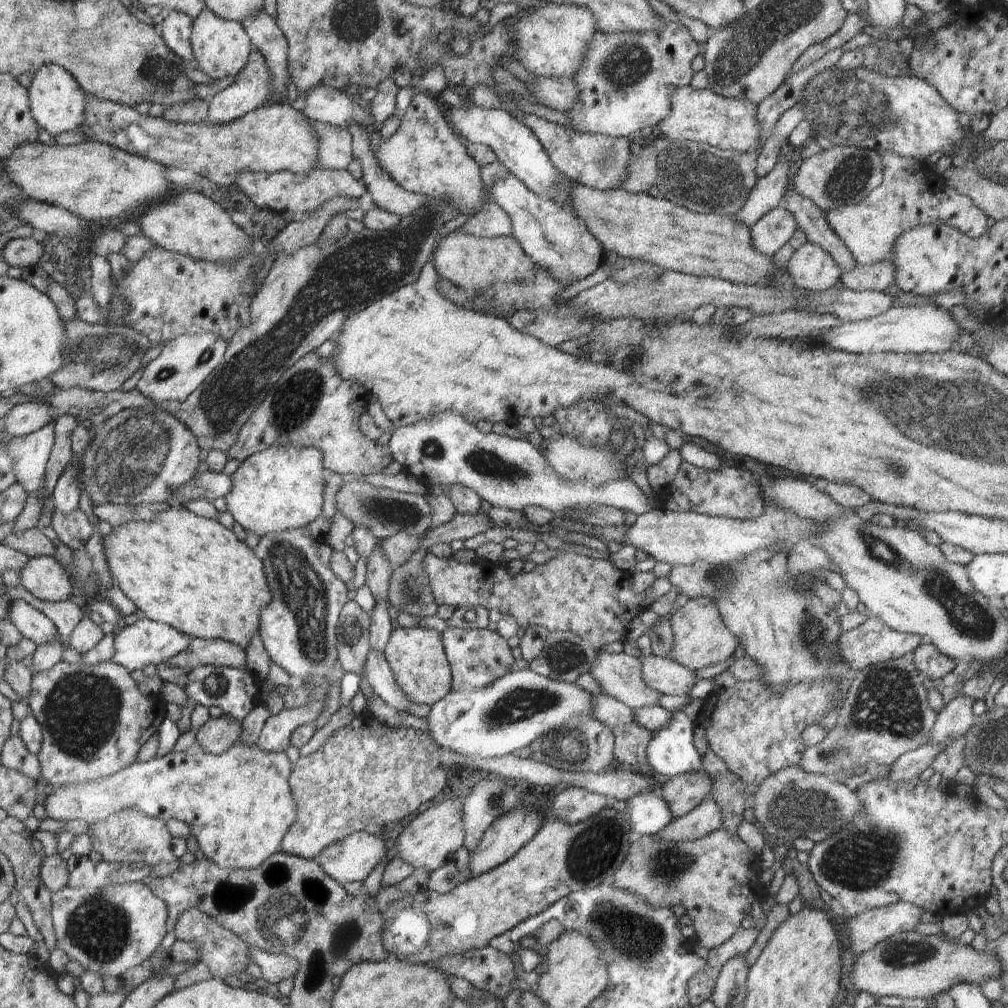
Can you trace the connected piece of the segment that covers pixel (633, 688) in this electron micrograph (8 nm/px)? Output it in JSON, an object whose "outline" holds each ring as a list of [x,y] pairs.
{"outline":[[[598,651],[596,658],[589,670],[592,678],[598,682],[600,688],[608,696],[623,702],[629,709],[660,705],[658,698],[661,696],[654,689],[649,689],[641,675],[641,660],[637,656],[627,652],[607,653]]]}

